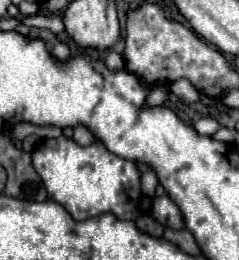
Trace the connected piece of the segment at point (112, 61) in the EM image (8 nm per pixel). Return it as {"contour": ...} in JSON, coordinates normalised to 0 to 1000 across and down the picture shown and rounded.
{"contour":[[[473,192],[431,223],[431,238],[439,238],[439,254],[448,254],[456,269],[473,269],[473,277],[490,277],[490,269],[506,269],[506,262],[523,254],[506,208],[490,208],[490,200],[473,200]]]}

